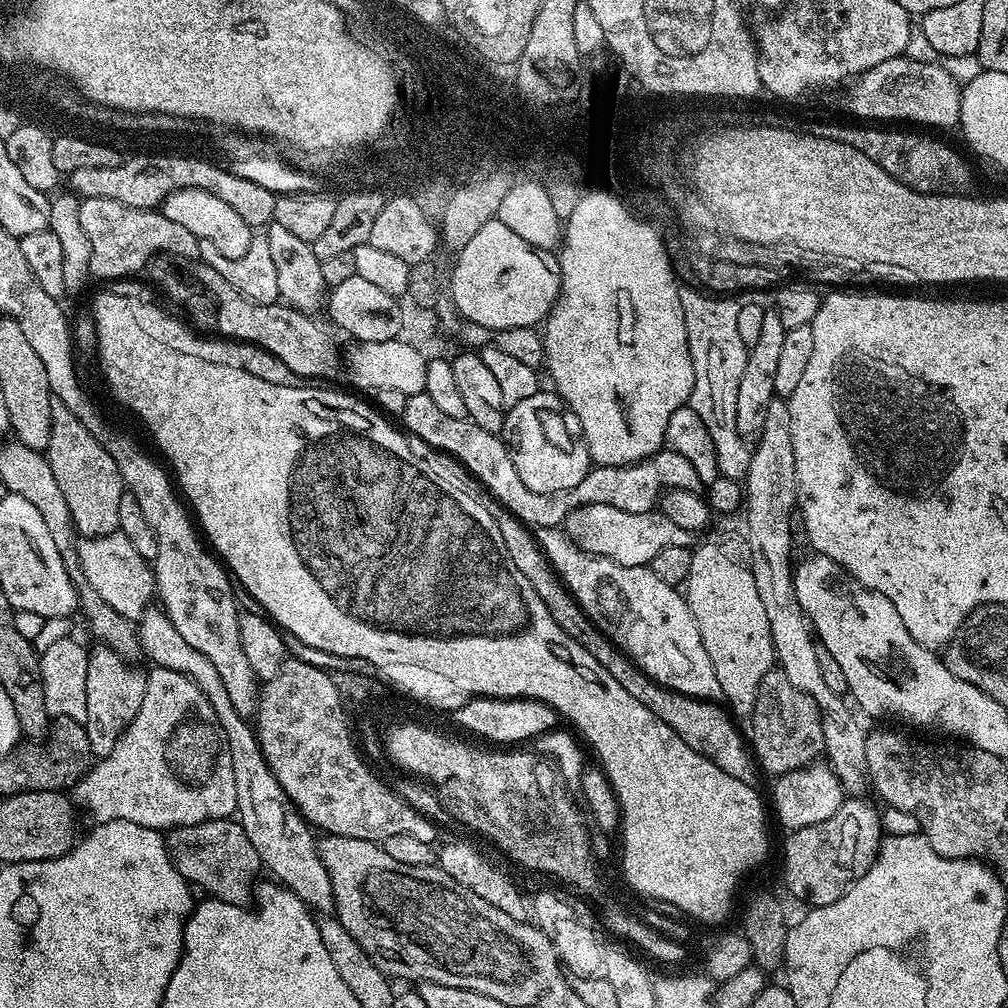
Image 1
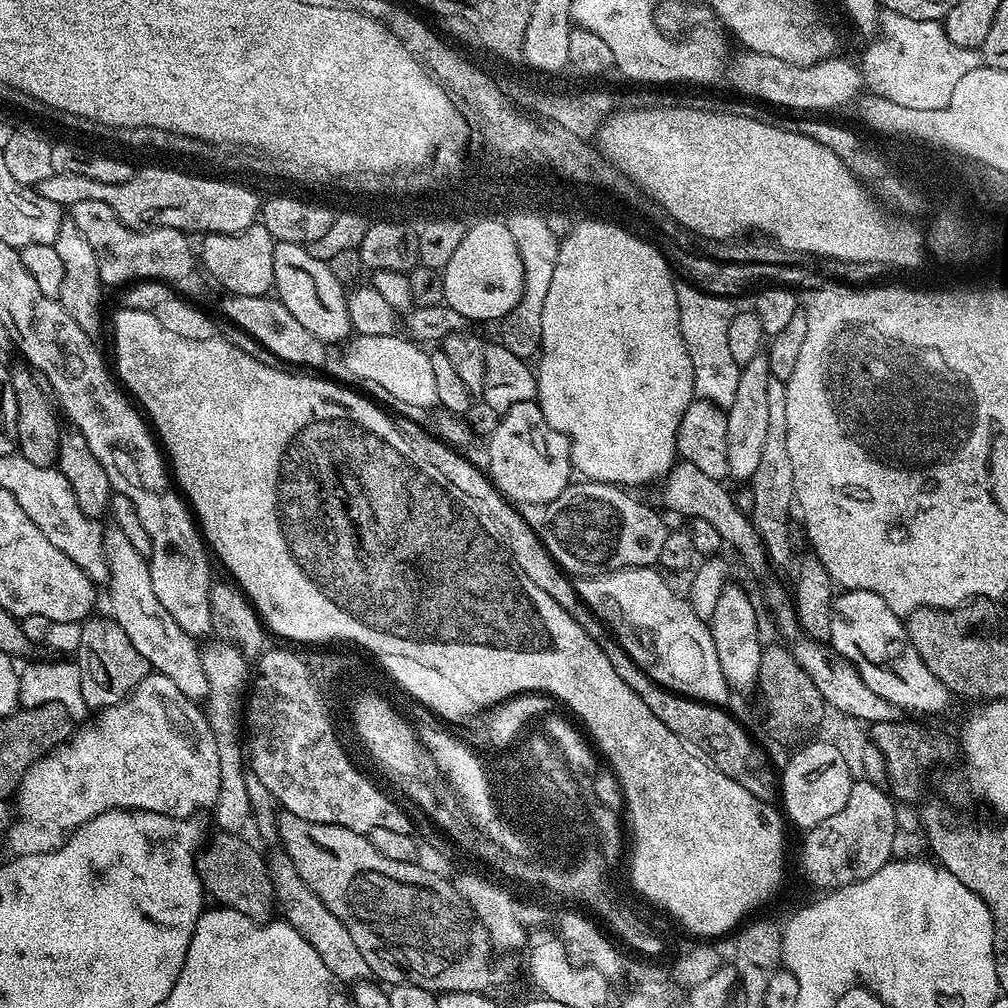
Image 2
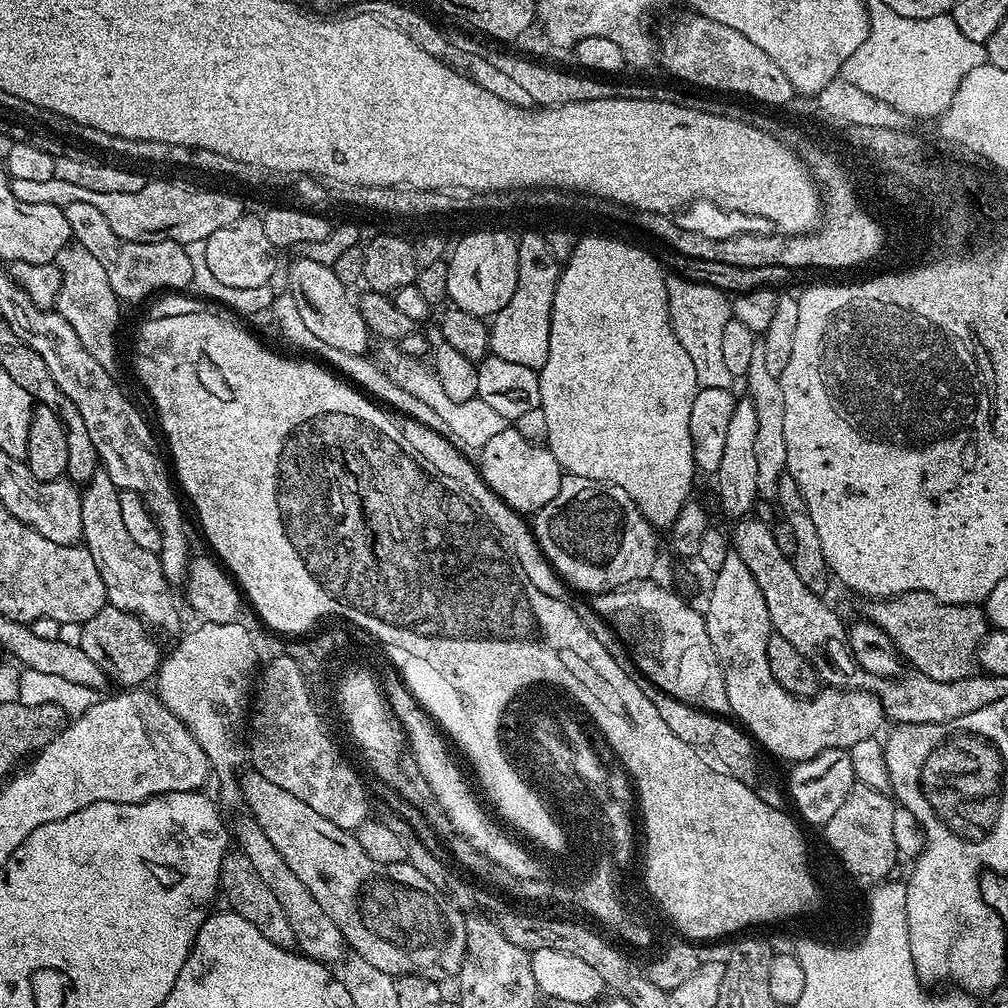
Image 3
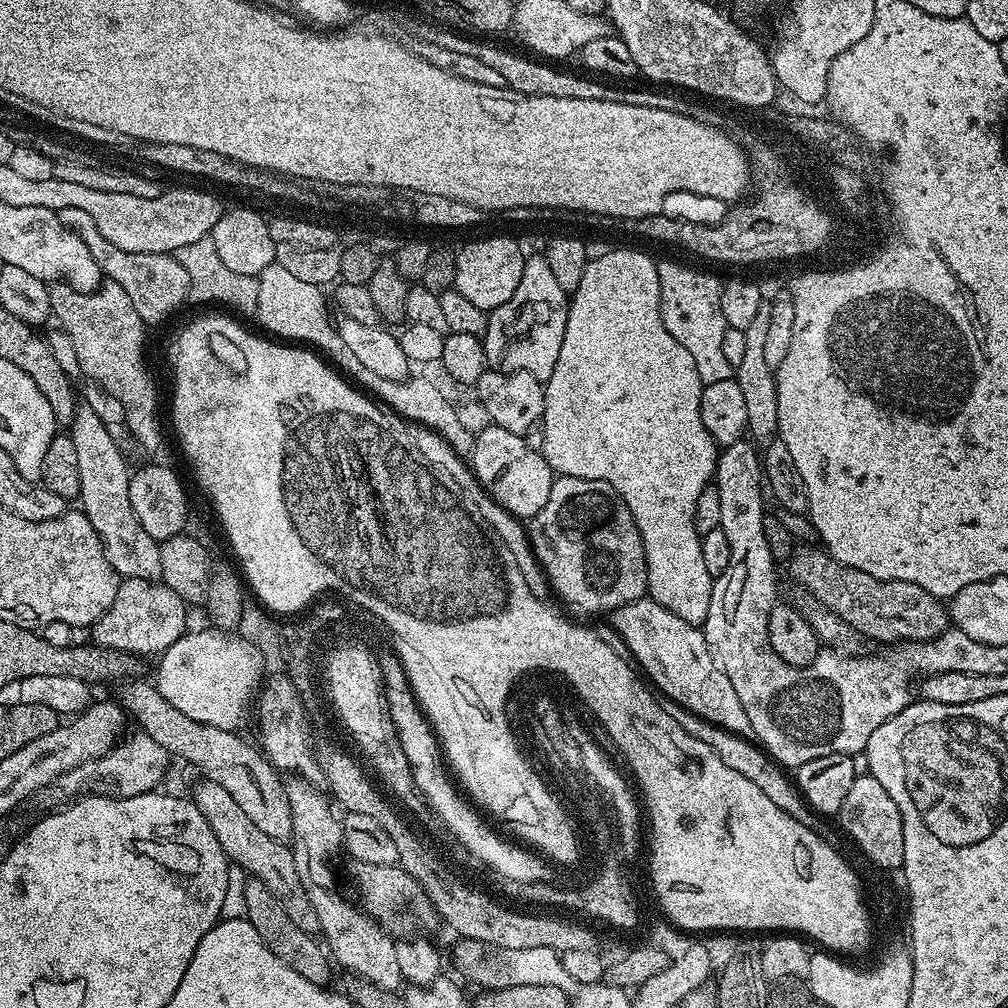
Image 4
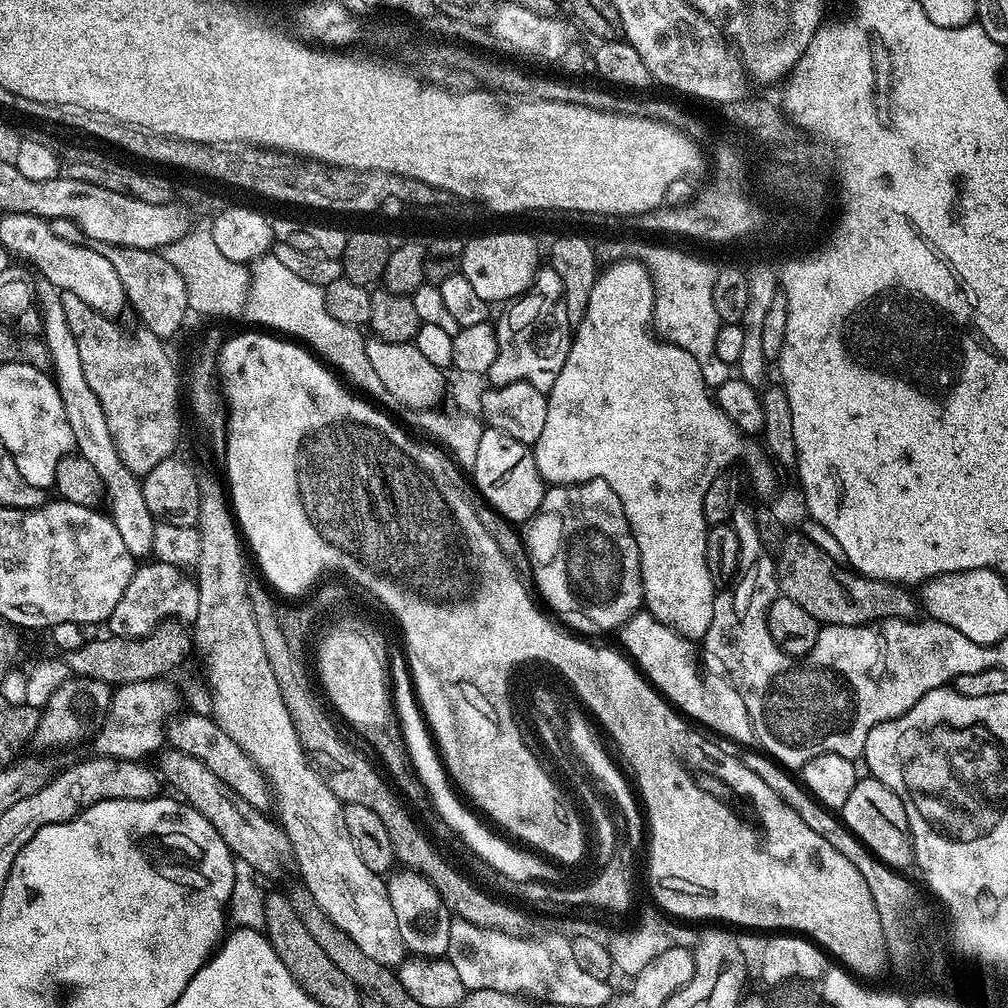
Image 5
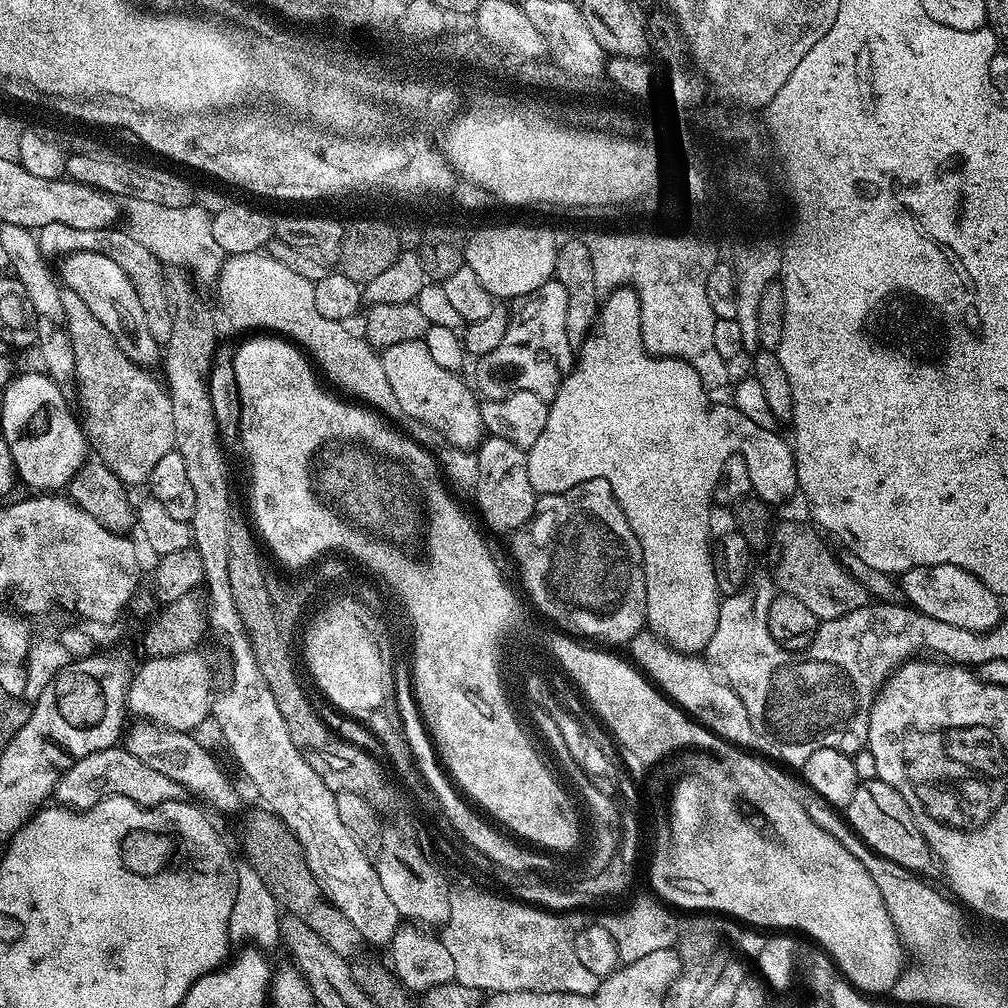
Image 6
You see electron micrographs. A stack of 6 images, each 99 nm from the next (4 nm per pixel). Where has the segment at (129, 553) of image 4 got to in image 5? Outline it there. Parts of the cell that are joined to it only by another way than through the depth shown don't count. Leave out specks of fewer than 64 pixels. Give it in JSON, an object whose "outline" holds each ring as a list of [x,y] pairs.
{"outline":[[[36,280],[36,302],[40,306],[40,323],[42,339],[48,348],[50,372],[56,381],[56,389],[62,398],[62,406],[66,406],[66,422],[70,422],[70,430],[74,433],[75,451],[90,466],[94,466],[98,478],[104,483],[106,508],[112,517],[114,526],[118,526],[118,534],[122,534],[122,542],[126,542],[126,550],[137,558],[144,558],[152,551],[154,540],[154,517],[146,506],[146,498],[141,477],[134,475],[118,458],[118,450],[114,440],[110,438],[109,427],[102,404],[90,390],[90,382],[86,382],[86,374],[82,371],[82,357],[78,355],[78,342],[74,342],[74,334],[70,330],[70,322],[66,322],[66,310],[62,310],[62,298],[59,288],[49,280]]]}

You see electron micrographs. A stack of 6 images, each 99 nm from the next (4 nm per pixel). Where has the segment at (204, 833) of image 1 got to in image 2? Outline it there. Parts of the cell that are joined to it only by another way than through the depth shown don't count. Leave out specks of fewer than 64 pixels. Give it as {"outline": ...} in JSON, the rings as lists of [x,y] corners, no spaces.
{"outline":[[[217,831],[212,841],[203,845],[196,858],[196,870],[200,873],[200,881],[204,883],[205,893],[216,899],[217,905],[232,908],[238,914],[252,920],[255,924],[267,924],[274,916],[274,897],[272,895],[272,877],[268,875],[267,859],[243,835]]]}

